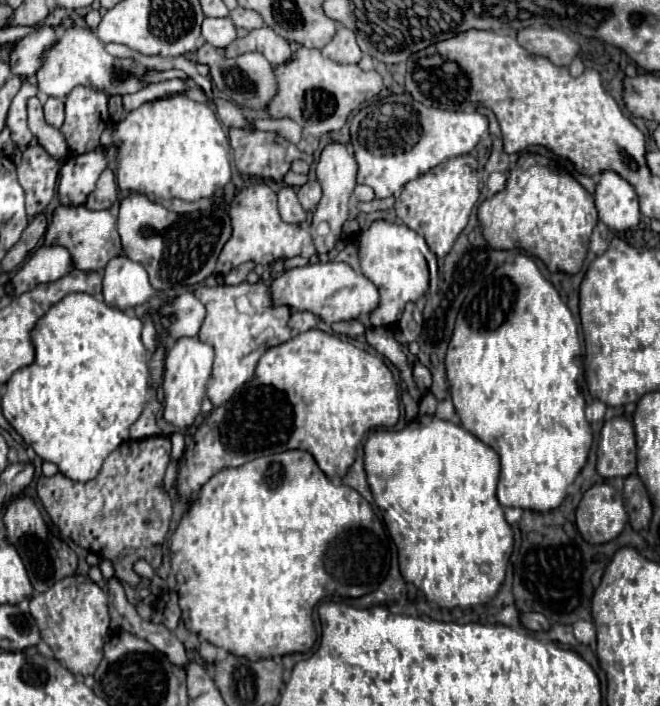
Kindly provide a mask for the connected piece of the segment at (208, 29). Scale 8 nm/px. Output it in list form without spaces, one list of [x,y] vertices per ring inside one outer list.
[[[206,18],[202,24],[202,38],[212,44],[214,48],[224,50],[230,46],[238,36],[236,28],[228,18]]]

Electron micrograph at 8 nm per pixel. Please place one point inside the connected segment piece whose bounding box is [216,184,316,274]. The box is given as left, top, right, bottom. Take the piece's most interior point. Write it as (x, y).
(259, 235)

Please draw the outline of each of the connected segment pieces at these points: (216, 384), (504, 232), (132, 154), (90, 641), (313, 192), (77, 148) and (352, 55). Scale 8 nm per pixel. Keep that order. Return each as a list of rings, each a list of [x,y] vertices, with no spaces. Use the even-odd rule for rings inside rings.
[[[242,282],[238,286],[220,284],[214,288],[200,286],[194,290],[194,296],[198,296],[198,300],[206,306],[206,318],[200,328],[200,340],[210,342],[216,350],[206,396],[214,406],[220,406],[242,386],[242,382],[246,382],[252,376],[254,366],[266,348],[278,346],[292,338],[292,330],[288,326],[290,308],[274,306],[274,302],[270,300],[270,288],[264,282]],[[238,300],[244,306],[238,306]],[[240,310],[246,310],[246,314]]]
[[[520,158],[516,168],[510,170],[506,188],[480,204],[478,222],[492,248],[522,248],[526,254],[540,258],[550,272],[576,274],[588,254],[590,236],[598,222],[598,210],[594,196],[590,196],[566,170],[548,168],[546,164],[524,168],[524,158]]]
[[[172,94],[168,100],[146,102],[138,110],[132,110],[130,114],[126,114],[126,118],[116,124],[114,144],[118,148],[116,180],[122,190],[142,192],[146,196],[152,196],[164,202],[174,198],[196,202],[200,198],[218,196],[232,178],[228,134],[222,130],[220,122],[214,116],[214,110],[208,104],[194,102],[184,94]]]
[[[68,576],[58,580],[50,590],[30,598],[30,614],[34,616],[42,640],[52,648],[54,658],[70,672],[92,676],[102,662],[104,634],[110,626],[108,596],[86,576]]]
[[[318,180],[314,182],[306,182],[300,190],[298,190],[298,200],[304,206],[304,210],[314,210],[318,200],[322,198],[322,186],[318,184]]]
[[[86,86],[74,88],[66,98],[66,120],[60,132],[64,134],[72,154],[92,152],[100,134],[108,124],[108,96]]]
[[[340,26],[336,36],[322,48],[322,54],[334,62],[342,64],[358,64],[362,58],[362,50],[358,48],[356,36],[350,28]]]

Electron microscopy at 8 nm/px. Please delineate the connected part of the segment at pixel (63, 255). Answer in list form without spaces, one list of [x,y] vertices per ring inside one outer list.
[[[40,246],[10,280],[14,284],[14,294],[28,292],[38,284],[60,280],[62,276],[70,274],[70,268],[72,258],[70,252],[66,252],[66,248]]]

